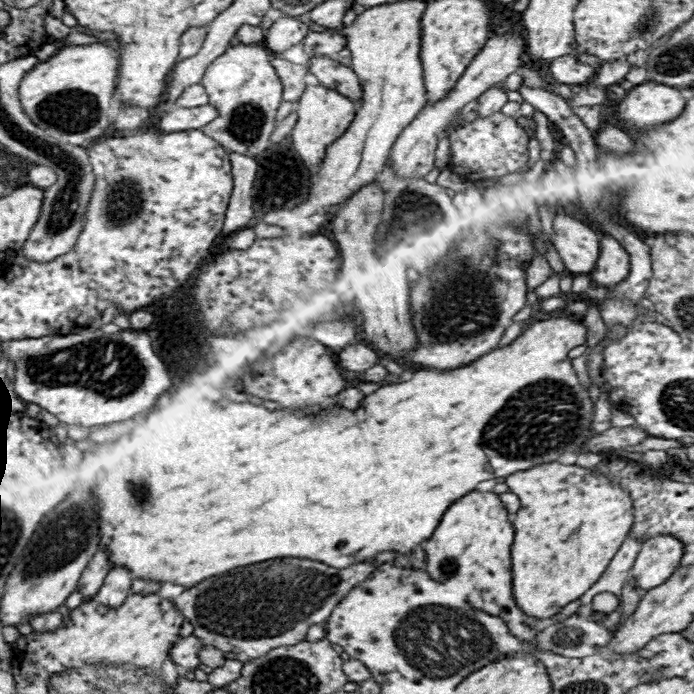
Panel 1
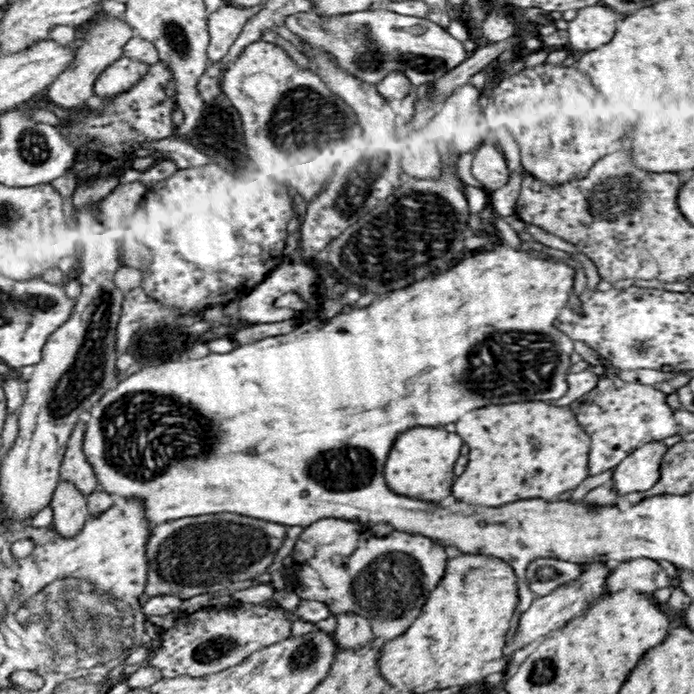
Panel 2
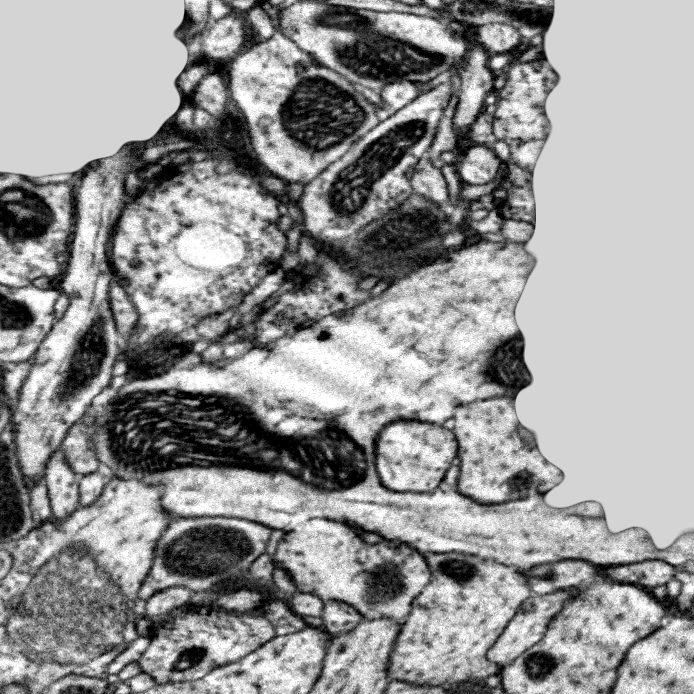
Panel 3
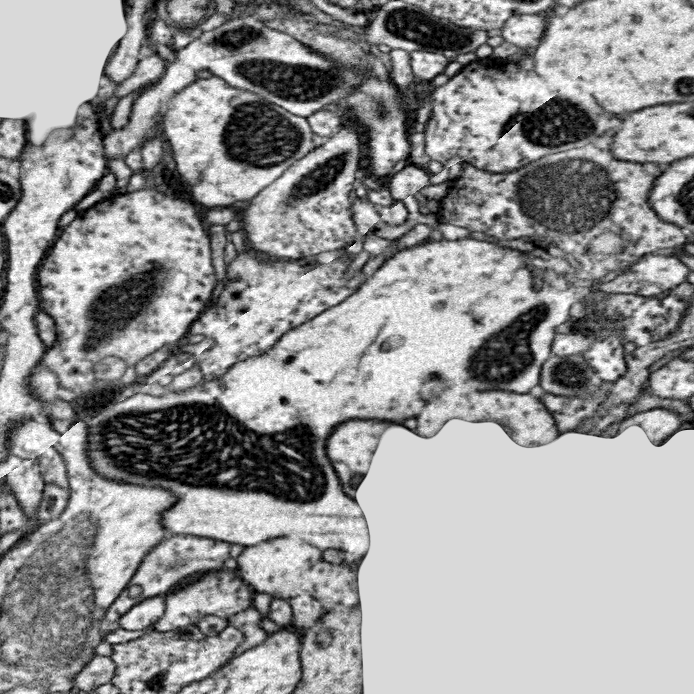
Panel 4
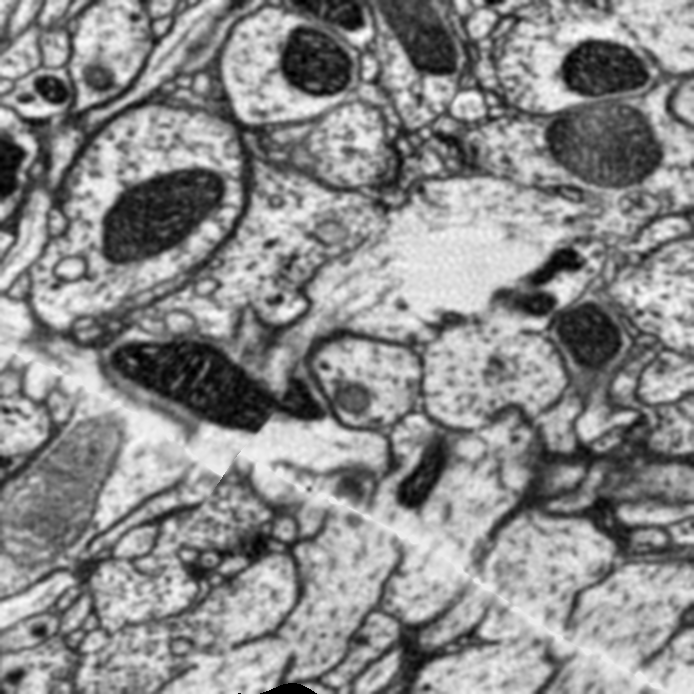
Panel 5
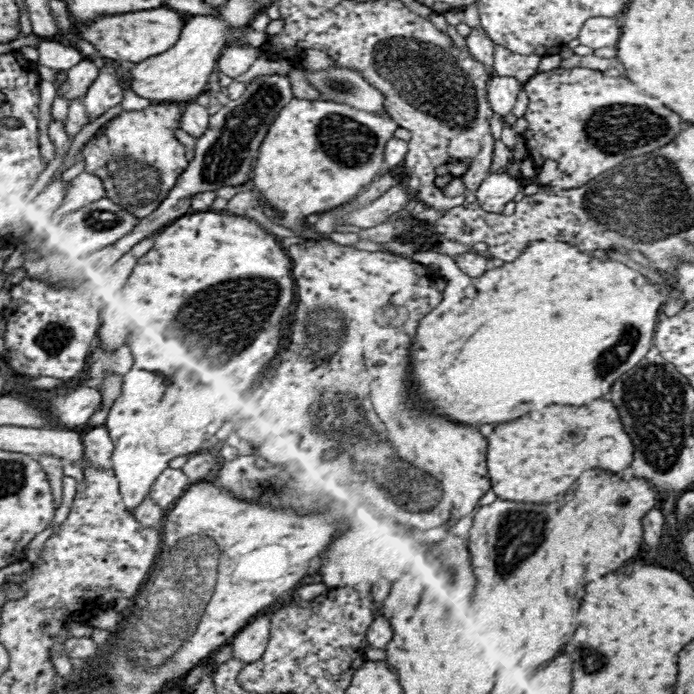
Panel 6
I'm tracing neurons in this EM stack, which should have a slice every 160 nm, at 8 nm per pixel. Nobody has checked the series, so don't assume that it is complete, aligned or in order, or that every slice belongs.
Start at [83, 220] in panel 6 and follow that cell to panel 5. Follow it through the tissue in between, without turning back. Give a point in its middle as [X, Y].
[45, 91]

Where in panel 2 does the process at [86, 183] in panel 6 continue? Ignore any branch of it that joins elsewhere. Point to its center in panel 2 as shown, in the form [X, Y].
[104, 43]

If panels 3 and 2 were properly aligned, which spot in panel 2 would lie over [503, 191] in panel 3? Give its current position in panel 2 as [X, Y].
[510, 189]

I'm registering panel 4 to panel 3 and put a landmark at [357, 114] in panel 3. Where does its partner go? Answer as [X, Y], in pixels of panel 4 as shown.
[287, 139]

